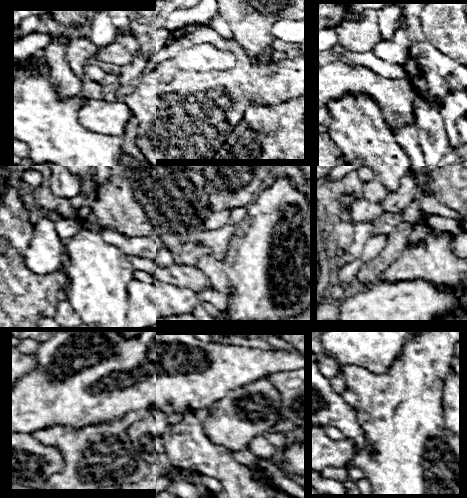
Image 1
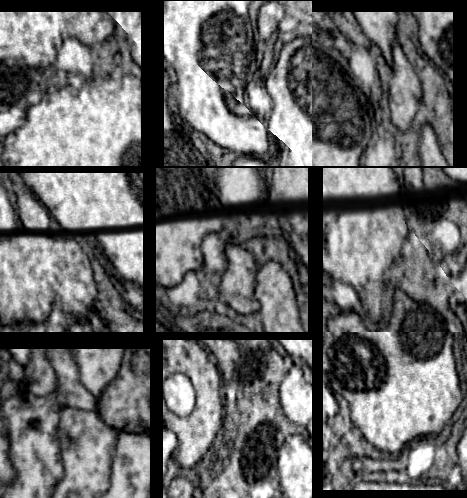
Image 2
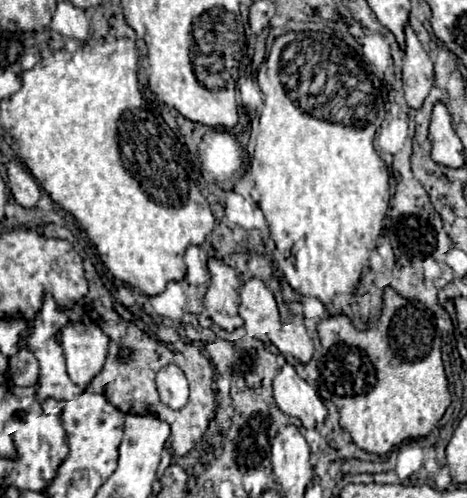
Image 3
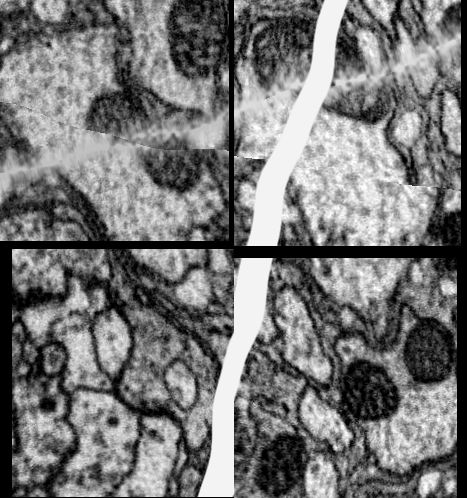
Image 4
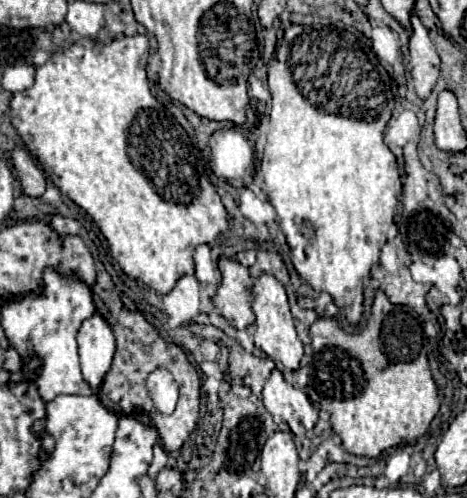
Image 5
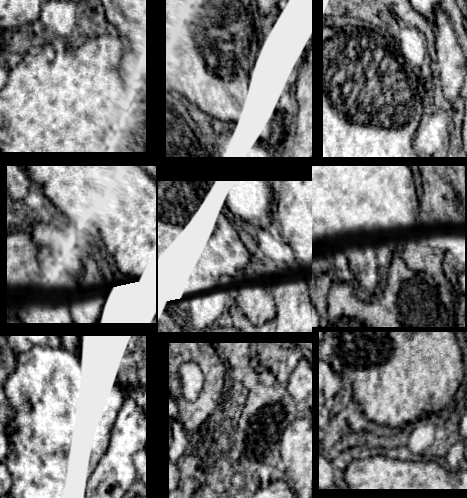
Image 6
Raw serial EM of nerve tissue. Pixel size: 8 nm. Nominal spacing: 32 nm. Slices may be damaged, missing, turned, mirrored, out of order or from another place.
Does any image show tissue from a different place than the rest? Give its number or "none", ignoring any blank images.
1

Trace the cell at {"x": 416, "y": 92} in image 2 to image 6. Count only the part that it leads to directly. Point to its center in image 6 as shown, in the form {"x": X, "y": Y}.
{"x": 452, "y": 62}

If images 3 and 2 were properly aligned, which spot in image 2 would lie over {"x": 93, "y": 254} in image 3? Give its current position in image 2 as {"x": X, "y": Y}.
{"x": 102, "y": 254}

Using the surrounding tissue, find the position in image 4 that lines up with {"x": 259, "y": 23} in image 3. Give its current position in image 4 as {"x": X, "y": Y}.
{"x": 238, "y": 12}

